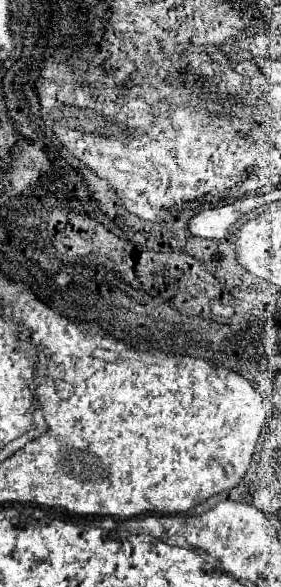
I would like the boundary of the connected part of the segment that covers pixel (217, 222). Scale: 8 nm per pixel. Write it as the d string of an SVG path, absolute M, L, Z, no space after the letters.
M235 200L233 204L227 204L221 208L201 210L187 222L187 230L193 236L225 240L231 236L231 226L239 218L243 218L245 212L255 210L259 204L263 204L263 200Z

